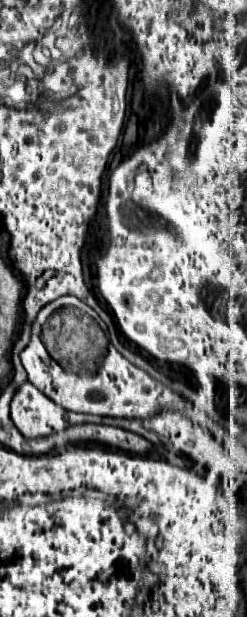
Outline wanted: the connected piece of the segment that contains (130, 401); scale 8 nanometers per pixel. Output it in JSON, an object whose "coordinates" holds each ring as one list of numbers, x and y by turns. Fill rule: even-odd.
{"coordinates":[[40,310,33,326,31,326,31,340,27,348,19,354,21,364,27,372,29,382,39,388,47,398,51,398,55,404,63,406,65,410,73,412,85,412,85,414,99,414,99,416,113,416,113,418,145,418,149,414,157,414,157,410,165,410,165,406,177,406,177,410,185,412,185,408,195,408,189,400,179,396,169,386,161,384,153,376,149,376,143,368,131,364,127,358,123,358,119,351,112,345,108,345,107,354,103,362,99,364,99,372,91,374,75,374,71,370,65,370,59,366,49,352,45,350,39,332,55,310]]}

